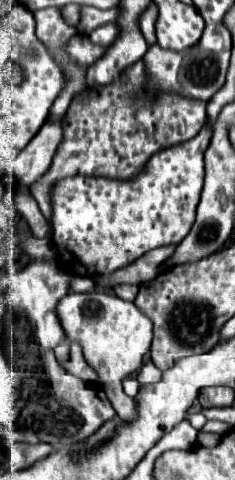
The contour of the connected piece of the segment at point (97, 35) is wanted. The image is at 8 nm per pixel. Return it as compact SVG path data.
M115 23L101 25L101 27L97 27L97 29L93 29L93 31L89 33L89 39L91 39L93 43L107 45L107 47L109 47L117 37L119 37L119 25L115 25Z

